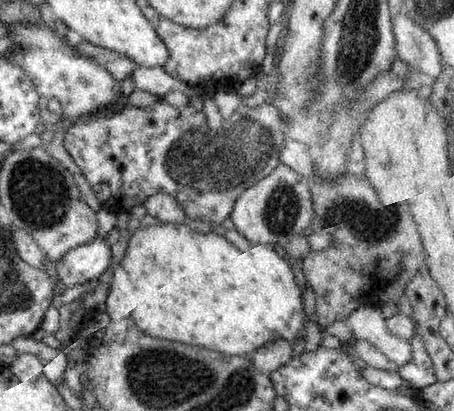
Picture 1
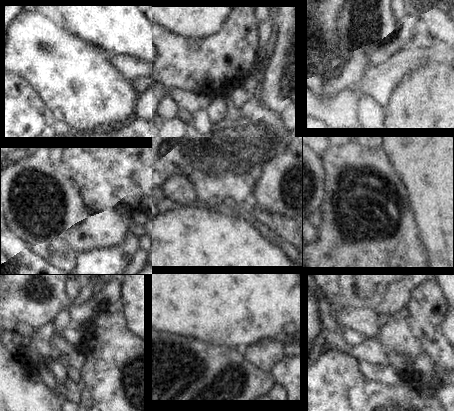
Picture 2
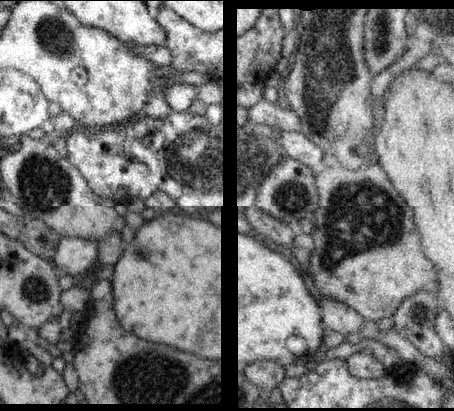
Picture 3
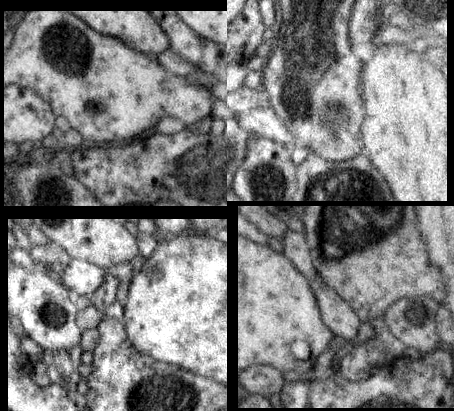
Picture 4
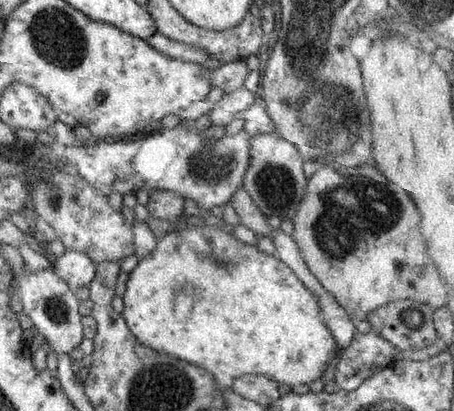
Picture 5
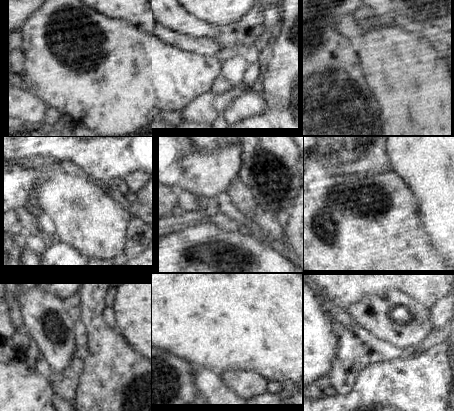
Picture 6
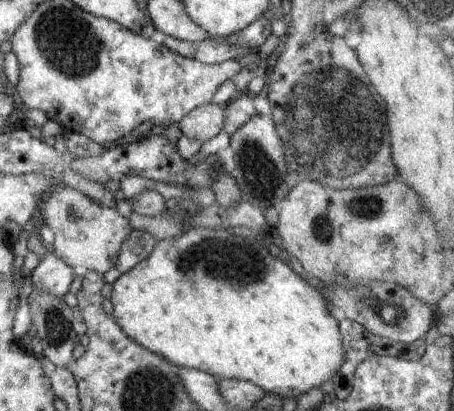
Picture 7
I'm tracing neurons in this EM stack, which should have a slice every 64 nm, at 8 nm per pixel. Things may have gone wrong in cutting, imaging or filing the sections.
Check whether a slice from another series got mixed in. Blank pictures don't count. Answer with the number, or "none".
none

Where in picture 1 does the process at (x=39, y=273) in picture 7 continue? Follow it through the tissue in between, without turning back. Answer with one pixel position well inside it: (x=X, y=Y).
(x=85, y=265)

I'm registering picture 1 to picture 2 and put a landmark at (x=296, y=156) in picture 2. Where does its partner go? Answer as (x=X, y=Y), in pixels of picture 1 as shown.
(x=277, y=176)

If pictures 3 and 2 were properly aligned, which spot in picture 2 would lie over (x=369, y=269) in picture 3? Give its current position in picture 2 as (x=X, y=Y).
(x=368, y=259)

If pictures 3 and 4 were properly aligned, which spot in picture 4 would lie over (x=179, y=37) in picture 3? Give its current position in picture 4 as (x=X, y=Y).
(x=187, y=47)

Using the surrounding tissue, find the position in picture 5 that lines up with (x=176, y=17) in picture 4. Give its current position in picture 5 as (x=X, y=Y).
(x=164, y=4)

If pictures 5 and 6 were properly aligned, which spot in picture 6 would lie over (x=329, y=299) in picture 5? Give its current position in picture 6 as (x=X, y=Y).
(x=322, y=298)

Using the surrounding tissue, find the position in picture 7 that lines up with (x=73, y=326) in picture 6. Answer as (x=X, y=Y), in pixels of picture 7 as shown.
(x=73, y=317)

